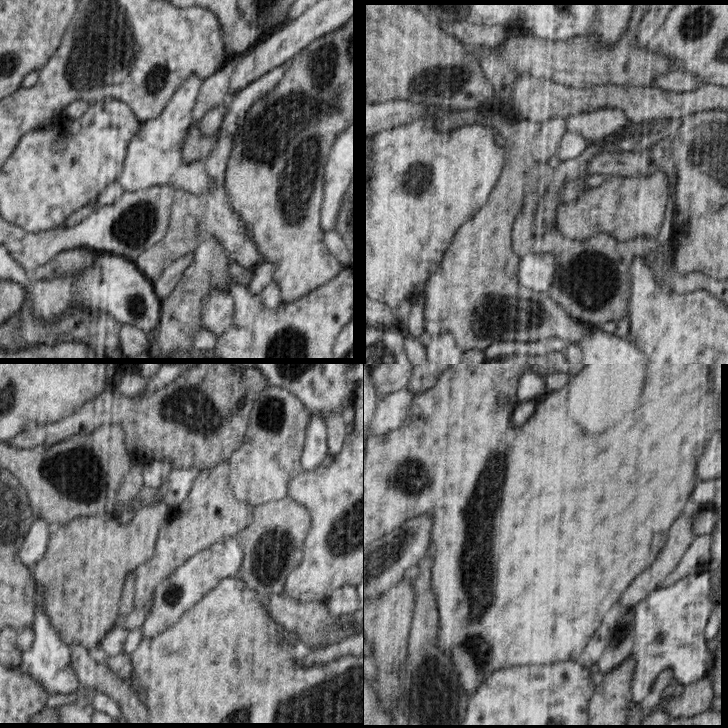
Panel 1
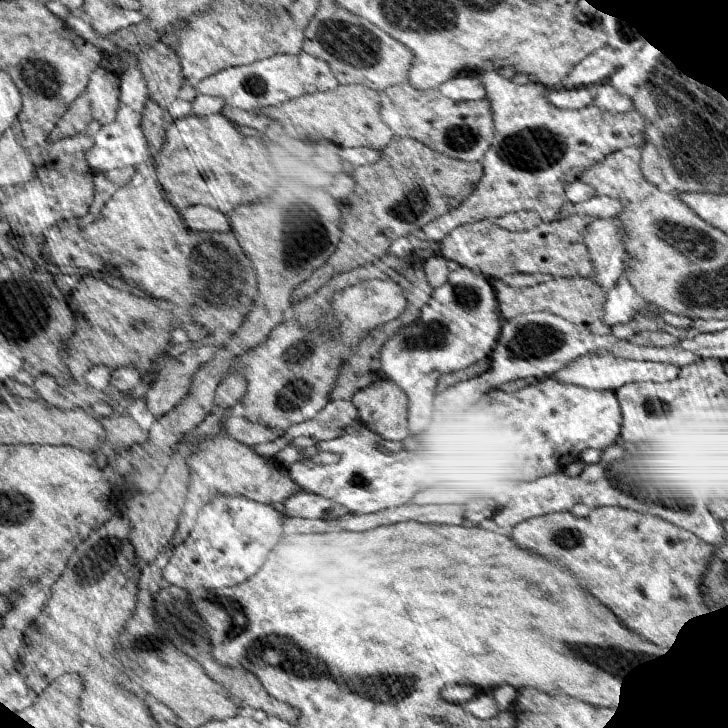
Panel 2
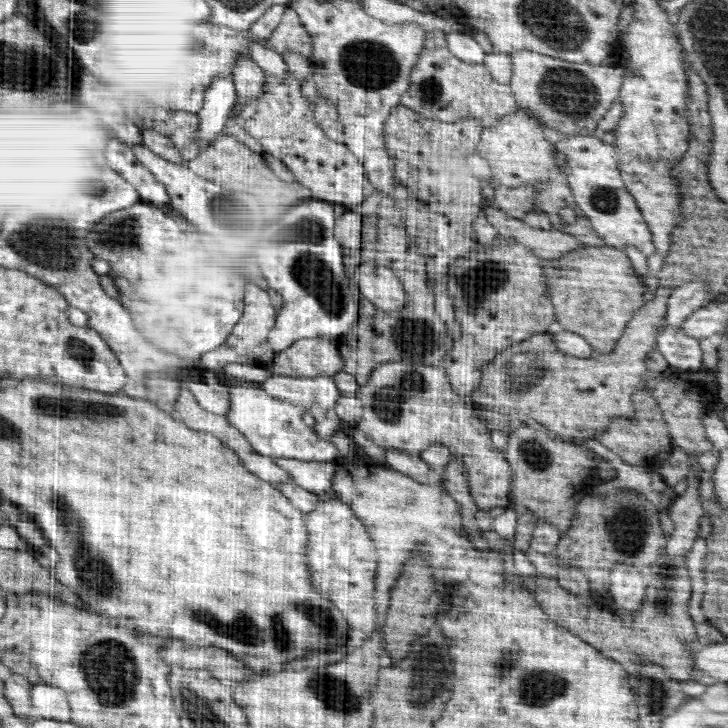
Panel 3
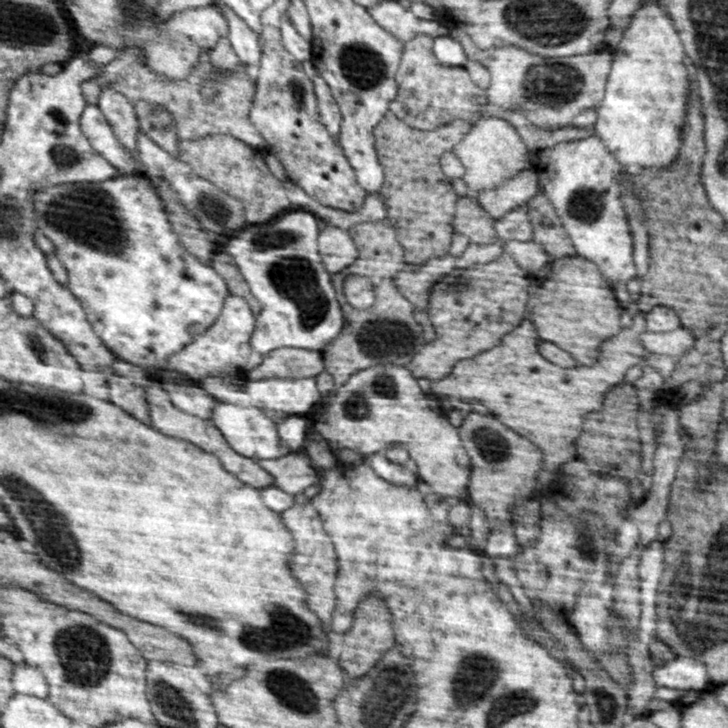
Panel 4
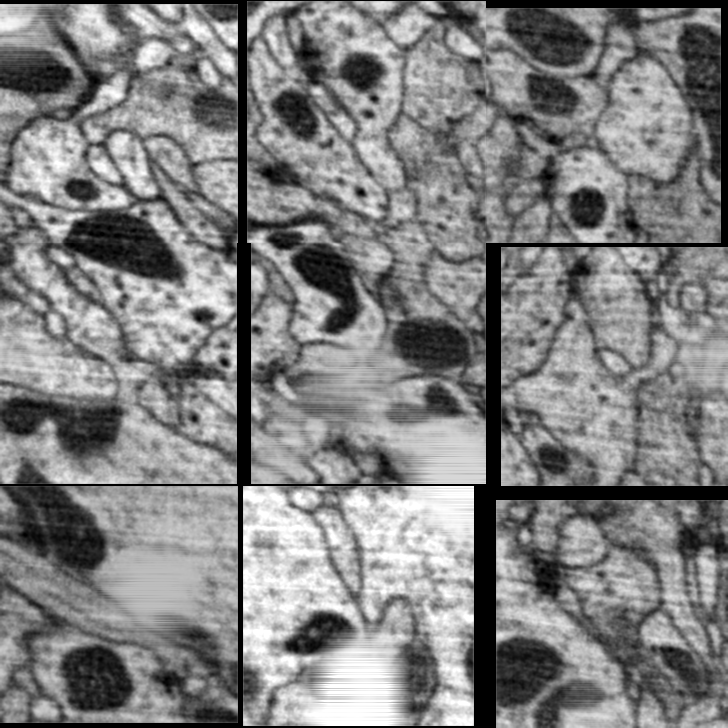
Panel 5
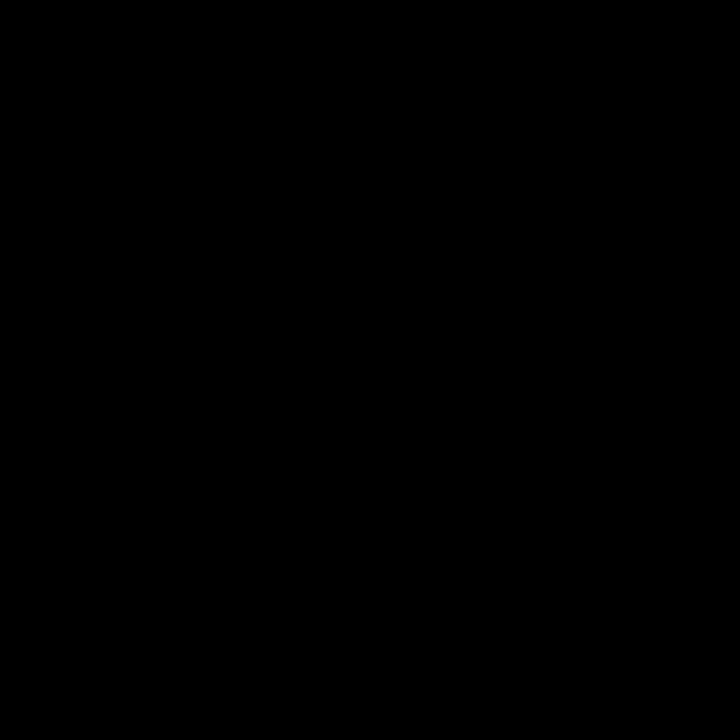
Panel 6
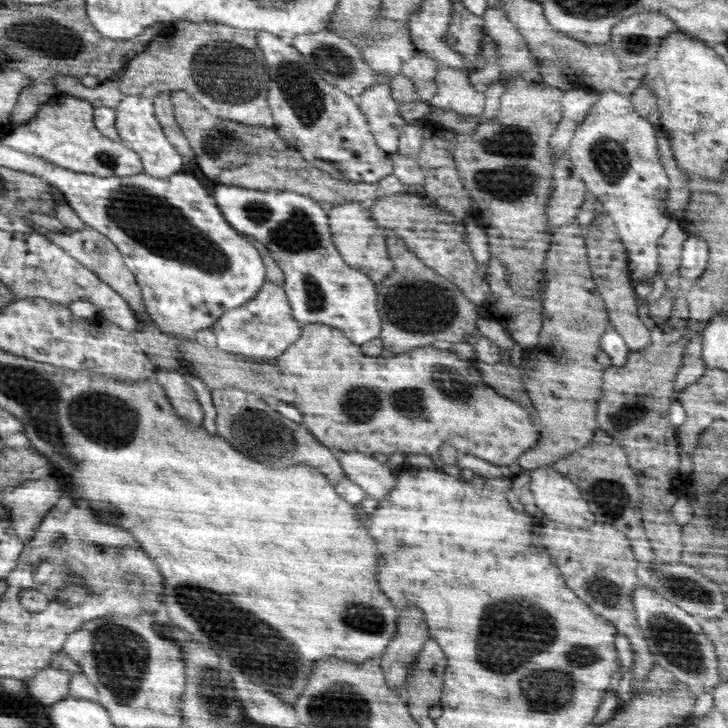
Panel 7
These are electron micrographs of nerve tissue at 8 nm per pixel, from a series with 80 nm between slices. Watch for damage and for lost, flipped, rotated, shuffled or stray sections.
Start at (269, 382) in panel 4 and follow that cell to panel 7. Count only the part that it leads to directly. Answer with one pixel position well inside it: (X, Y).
(322, 289)

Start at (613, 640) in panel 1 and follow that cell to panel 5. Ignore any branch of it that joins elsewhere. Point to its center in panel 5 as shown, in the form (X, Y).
(339, 471)

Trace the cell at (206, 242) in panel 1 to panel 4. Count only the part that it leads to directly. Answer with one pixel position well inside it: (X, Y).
(288, 112)

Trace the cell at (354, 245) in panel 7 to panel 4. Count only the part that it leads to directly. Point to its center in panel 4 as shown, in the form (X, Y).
(338, 249)

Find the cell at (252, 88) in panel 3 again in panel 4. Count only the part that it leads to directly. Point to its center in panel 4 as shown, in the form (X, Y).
(244, 41)

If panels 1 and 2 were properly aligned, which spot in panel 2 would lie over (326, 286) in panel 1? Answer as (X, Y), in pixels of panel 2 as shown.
(614, 147)

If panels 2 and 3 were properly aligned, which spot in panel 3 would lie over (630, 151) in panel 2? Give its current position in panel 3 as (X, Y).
(290, 18)

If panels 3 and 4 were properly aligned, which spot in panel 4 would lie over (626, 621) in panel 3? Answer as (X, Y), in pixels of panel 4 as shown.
(583, 635)

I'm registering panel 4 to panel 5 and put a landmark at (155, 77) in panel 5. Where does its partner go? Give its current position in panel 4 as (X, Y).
(160, 40)

